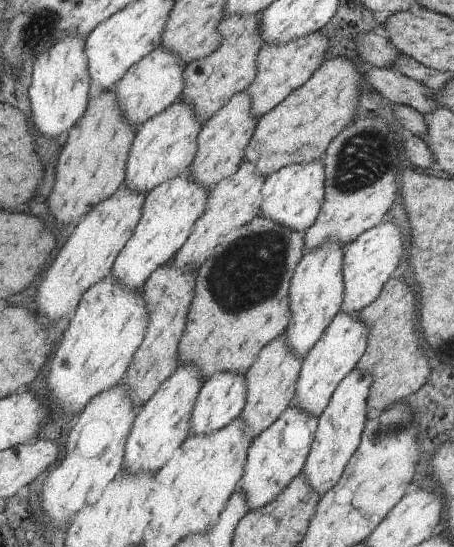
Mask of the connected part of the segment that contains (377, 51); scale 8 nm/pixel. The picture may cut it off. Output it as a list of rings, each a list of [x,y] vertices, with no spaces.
[[[381,30],[360,34],[356,41],[357,53],[371,66],[394,68],[396,61],[403,56],[402,51],[391,45],[386,34]]]

